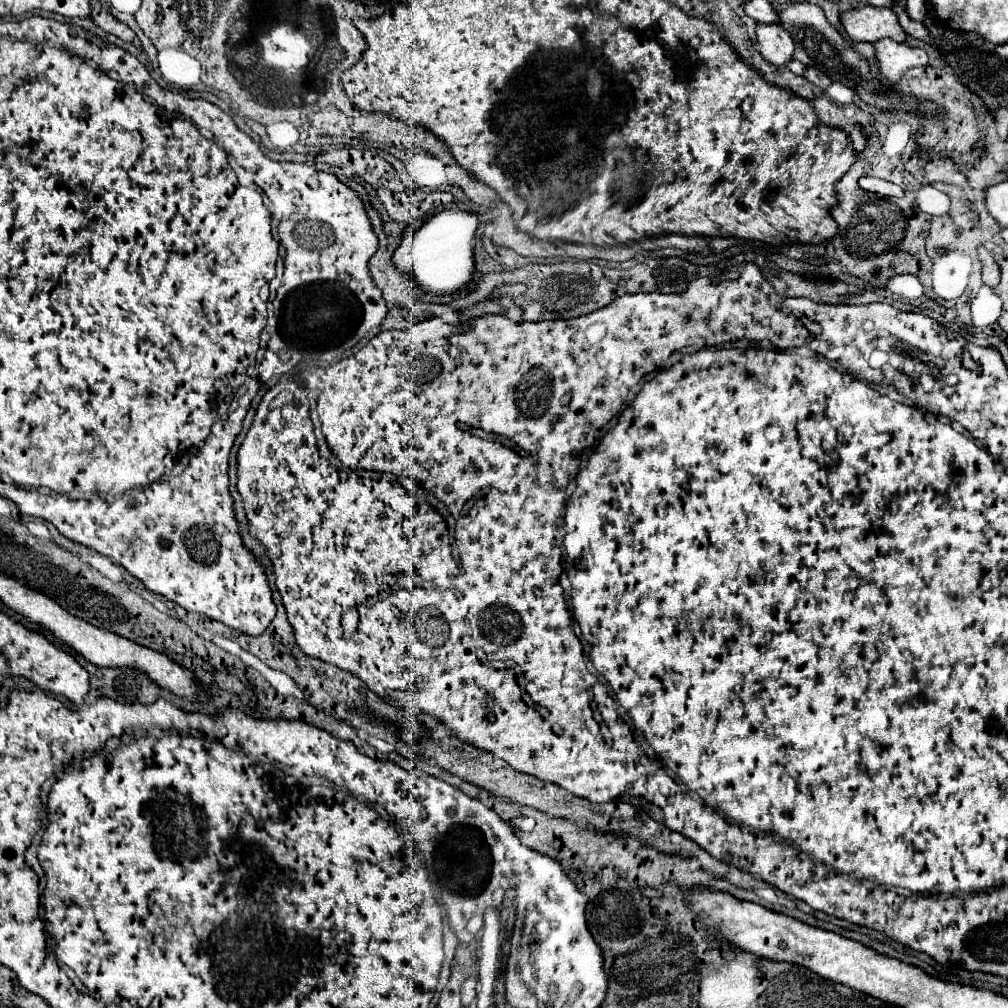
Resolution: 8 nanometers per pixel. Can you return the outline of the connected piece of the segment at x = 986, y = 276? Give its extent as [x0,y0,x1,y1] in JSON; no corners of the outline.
[977,246,1001,288]

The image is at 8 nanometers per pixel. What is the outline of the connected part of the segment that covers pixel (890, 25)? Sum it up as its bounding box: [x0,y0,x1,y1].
[841,4,907,42]

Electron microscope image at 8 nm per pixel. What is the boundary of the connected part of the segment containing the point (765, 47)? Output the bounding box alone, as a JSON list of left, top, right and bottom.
[755,24,793,66]

